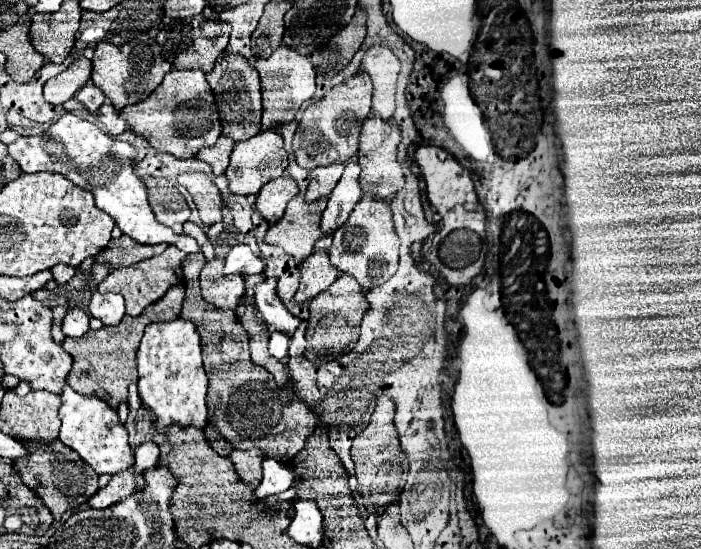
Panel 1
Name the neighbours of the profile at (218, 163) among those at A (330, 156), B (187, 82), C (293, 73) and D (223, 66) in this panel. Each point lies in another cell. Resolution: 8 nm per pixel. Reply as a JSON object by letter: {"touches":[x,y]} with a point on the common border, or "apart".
{"A":"apart","B":{"touches":[208,146]},"C":"apart","D":{"touches":[228,137]}}

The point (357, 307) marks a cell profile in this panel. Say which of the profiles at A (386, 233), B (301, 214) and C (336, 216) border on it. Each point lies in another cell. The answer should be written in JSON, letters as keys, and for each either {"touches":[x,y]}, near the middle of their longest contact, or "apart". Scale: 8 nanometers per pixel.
{"A":{"touches":[355,280]},"B":"apart","C":"apart"}

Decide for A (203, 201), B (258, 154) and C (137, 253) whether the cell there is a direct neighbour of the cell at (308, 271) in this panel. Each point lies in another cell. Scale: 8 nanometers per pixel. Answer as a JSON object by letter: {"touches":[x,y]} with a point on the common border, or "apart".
{"A":"apart","B":"apart","C":"apart"}

